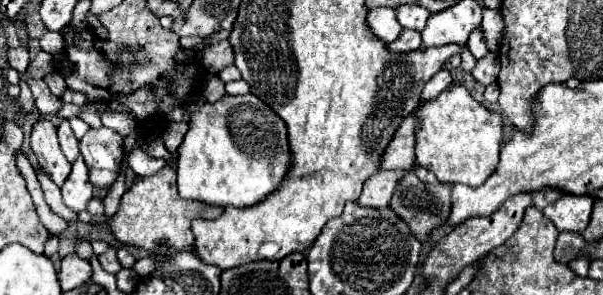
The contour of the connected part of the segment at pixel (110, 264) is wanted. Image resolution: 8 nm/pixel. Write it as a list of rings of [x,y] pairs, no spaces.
[[[109,249],[109,251],[101,253],[101,255],[99,255],[99,263],[101,263],[101,267],[103,267],[105,271],[109,271],[109,273],[119,273],[119,271],[121,271],[121,265],[119,265],[119,261],[117,261],[117,251],[115,251],[115,249]]]

